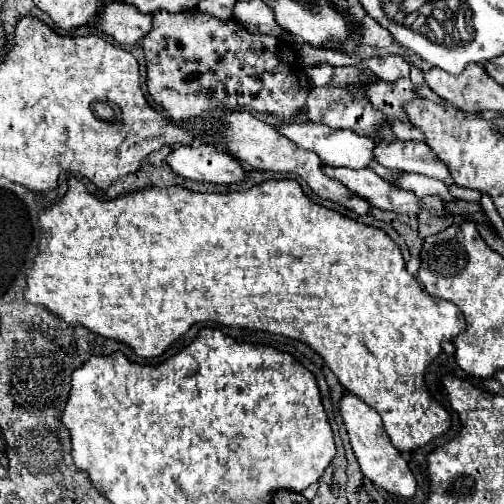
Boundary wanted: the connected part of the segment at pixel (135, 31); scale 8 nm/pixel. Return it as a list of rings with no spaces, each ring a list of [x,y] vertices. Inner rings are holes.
[[[113,1],[101,9],[97,29],[111,35],[121,45],[137,45],[153,29],[153,15],[141,13],[135,5]]]

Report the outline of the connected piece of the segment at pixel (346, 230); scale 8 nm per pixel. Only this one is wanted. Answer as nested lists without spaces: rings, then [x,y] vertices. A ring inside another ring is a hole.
[[[69,179],[69,181],[71,181],[69,185],[73,185],[73,187],[69,187],[67,195],[57,205],[51,205],[43,213],[39,213],[41,243],[39,243],[39,255],[35,257],[35,265],[33,265],[31,273],[27,273],[27,291],[25,291],[27,301],[31,301],[35,305],[45,305],[57,317],[63,317],[63,321],[67,321],[67,323],[81,323],[97,335],[119,339],[119,341],[127,343],[129,347],[133,347],[133,351],[139,357],[161,355],[191,325],[201,323],[201,321],[215,321],[215,323],[221,323],[227,327],[269,331],[269,333],[277,333],[277,335],[285,335],[285,337],[303,341],[303,343],[311,345],[311,349],[315,349],[325,359],[327,367],[339,377],[341,385],[353,393],[353,395],[345,393],[339,409],[341,409],[341,417],[347,427],[347,435],[349,435],[351,447],[355,451],[355,457],[359,461],[363,475],[371,483],[375,483],[377,487],[385,489],[391,495],[399,495],[399,497],[415,495],[417,483],[415,483],[415,477],[413,477],[407,461],[401,457],[401,453],[413,453],[419,447],[427,445],[429,441],[433,441],[435,437],[441,437],[443,433],[447,433],[451,429],[451,415],[445,411],[445,407],[441,403],[437,403],[431,397],[427,383],[425,383],[425,375],[427,375],[427,367],[443,351],[441,343],[453,341],[459,333],[465,333],[465,317],[457,305],[447,303],[443,299],[435,299],[429,293],[425,293],[425,289],[417,283],[417,279],[407,273],[399,245],[385,231],[381,231],[377,227],[363,225],[363,223],[353,221],[337,211],[331,211],[323,205],[313,203],[303,193],[301,185],[293,179],[265,181],[263,185],[257,185],[249,191],[237,191],[237,193],[195,193],[195,191],[181,189],[181,187],[169,187],[169,189],[151,187],[151,189],[131,193],[131,195],[117,197],[113,201],[99,201],[85,191],[83,183],[79,183],[77,179]]]

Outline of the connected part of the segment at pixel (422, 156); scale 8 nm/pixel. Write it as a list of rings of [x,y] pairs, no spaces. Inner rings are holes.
[[[381,139],[377,141],[375,159],[391,169],[403,169],[407,173],[421,173],[439,181],[449,183],[451,173],[443,165],[427,143],[419,141],[401,141],[401,139]]]

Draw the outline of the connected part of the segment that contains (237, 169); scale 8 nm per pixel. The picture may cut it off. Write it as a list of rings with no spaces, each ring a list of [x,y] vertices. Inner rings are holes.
[[[213,145],[175,147],[167,157],[171,169],[187,179],[205,183],[243,183],[247,177],[245,165]]]

